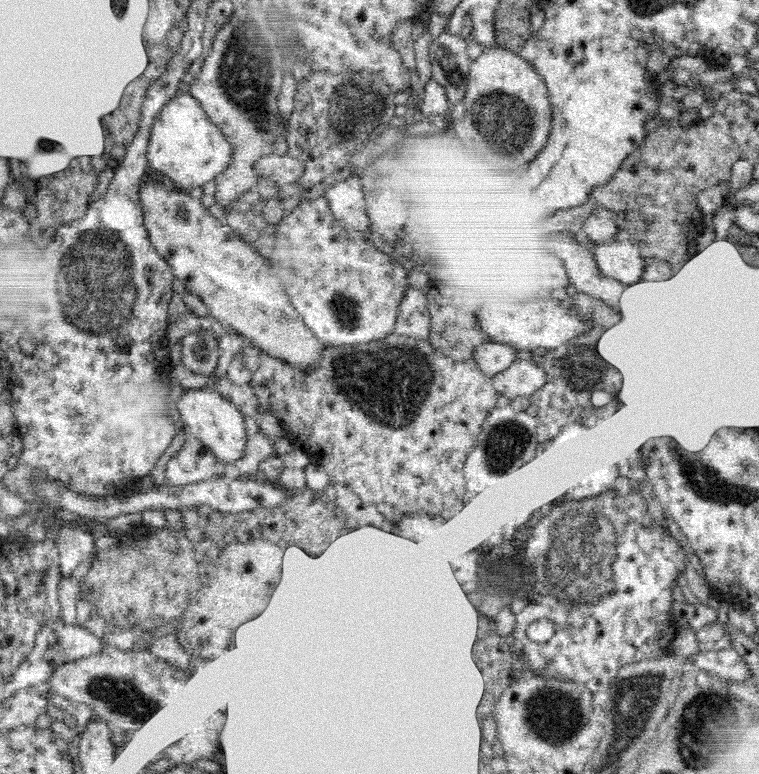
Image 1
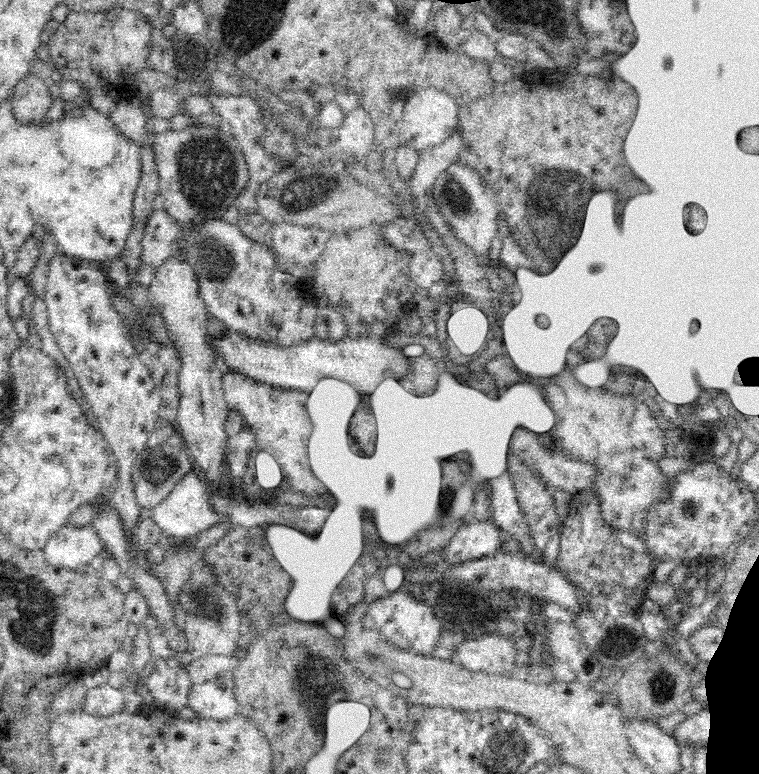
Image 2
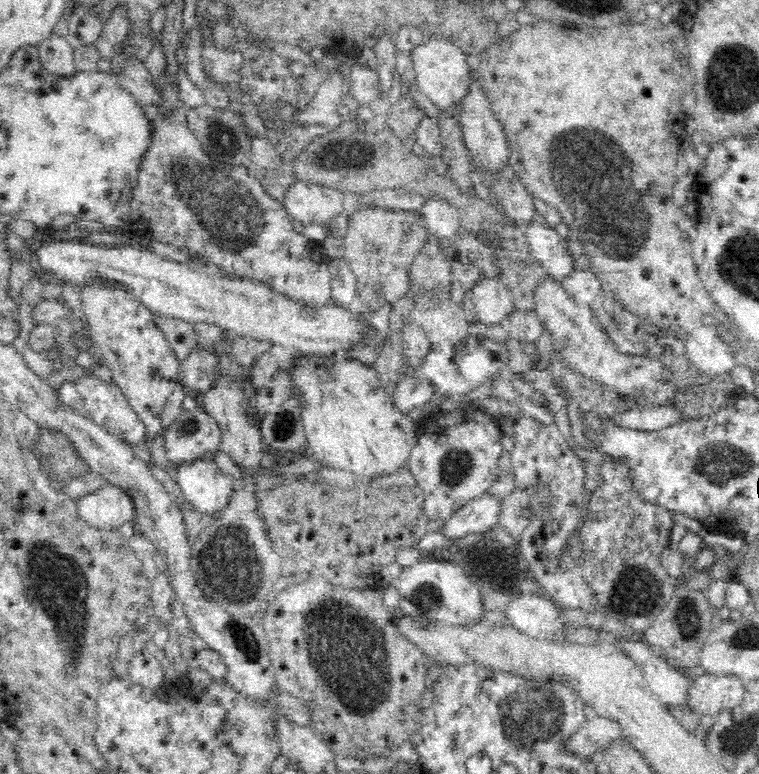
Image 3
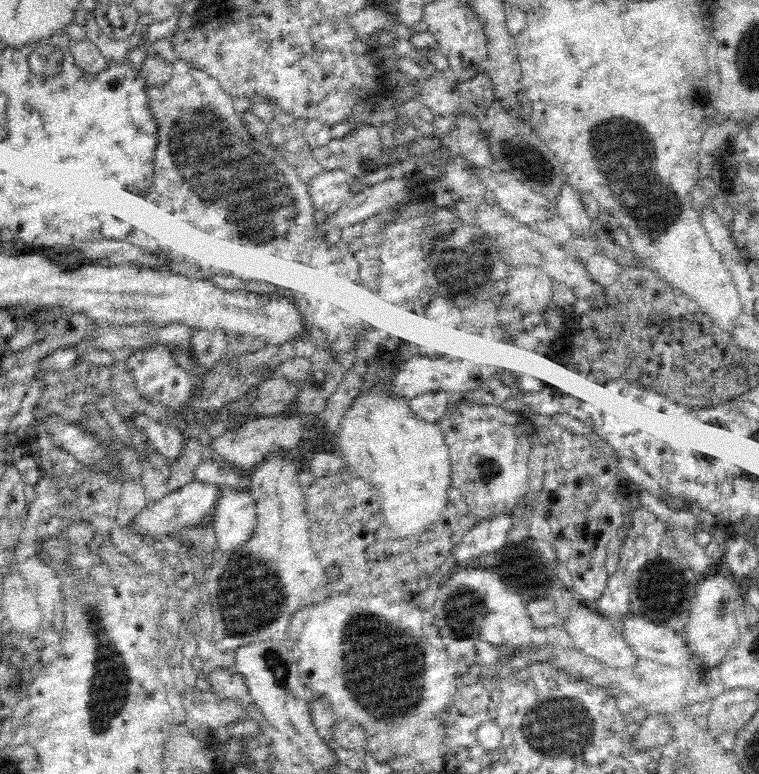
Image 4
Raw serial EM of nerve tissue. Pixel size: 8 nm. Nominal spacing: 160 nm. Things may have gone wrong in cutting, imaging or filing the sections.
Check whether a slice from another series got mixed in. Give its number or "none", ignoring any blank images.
none

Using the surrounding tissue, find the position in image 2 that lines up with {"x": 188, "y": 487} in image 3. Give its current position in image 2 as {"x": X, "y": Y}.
{"x": 162, "y": 523}

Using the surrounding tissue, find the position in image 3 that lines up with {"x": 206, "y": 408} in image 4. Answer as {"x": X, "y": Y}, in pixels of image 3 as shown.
{"x": 178, "y": 388}

